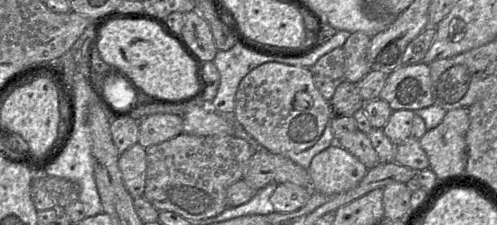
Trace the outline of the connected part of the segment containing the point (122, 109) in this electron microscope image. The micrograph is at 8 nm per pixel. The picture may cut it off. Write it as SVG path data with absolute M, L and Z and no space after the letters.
M121 75L106 76L104 92L108 104L117 113L126 114L138 108L139 95L137 90Z

